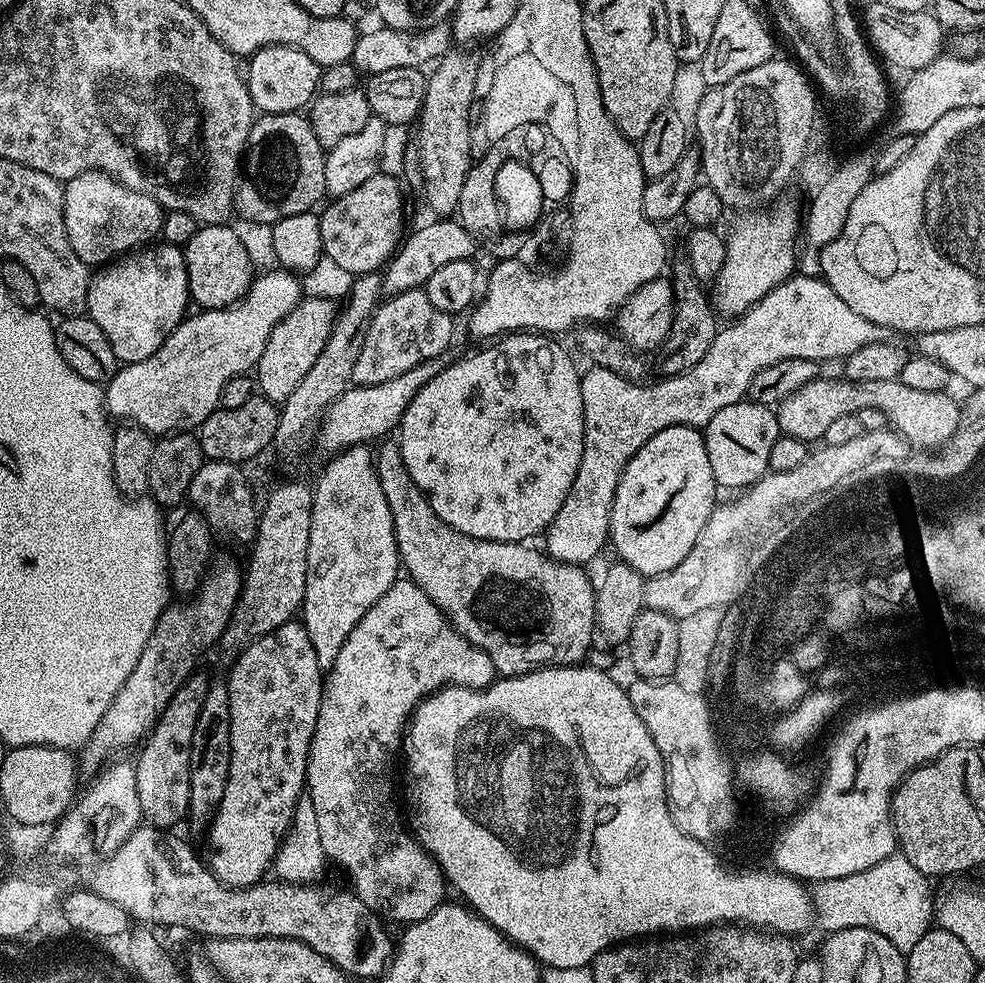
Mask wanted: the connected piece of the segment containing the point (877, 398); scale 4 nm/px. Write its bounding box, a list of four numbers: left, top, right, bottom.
[775,378,961,450]

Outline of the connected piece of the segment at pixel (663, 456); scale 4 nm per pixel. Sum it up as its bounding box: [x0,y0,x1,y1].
[608,426,717,578]

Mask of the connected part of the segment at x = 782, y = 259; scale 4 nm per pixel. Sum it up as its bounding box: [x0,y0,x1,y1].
[710,202,802,318]

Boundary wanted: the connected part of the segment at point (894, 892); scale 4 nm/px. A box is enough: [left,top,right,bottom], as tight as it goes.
[810,854,934,954]

